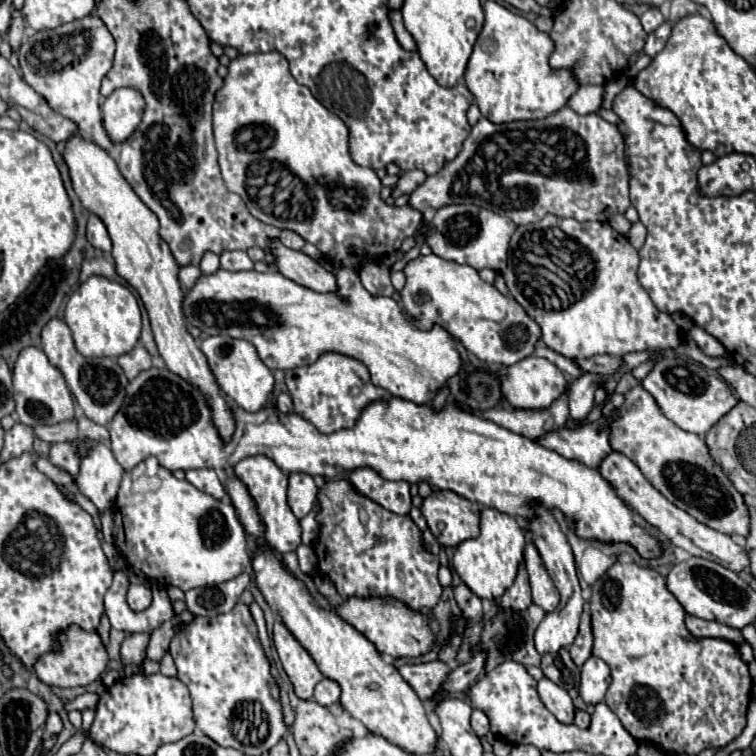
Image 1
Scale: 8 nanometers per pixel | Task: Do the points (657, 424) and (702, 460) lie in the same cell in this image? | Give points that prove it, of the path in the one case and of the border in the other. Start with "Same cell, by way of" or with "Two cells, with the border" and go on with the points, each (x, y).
Same cell, by way of (680, 437)

